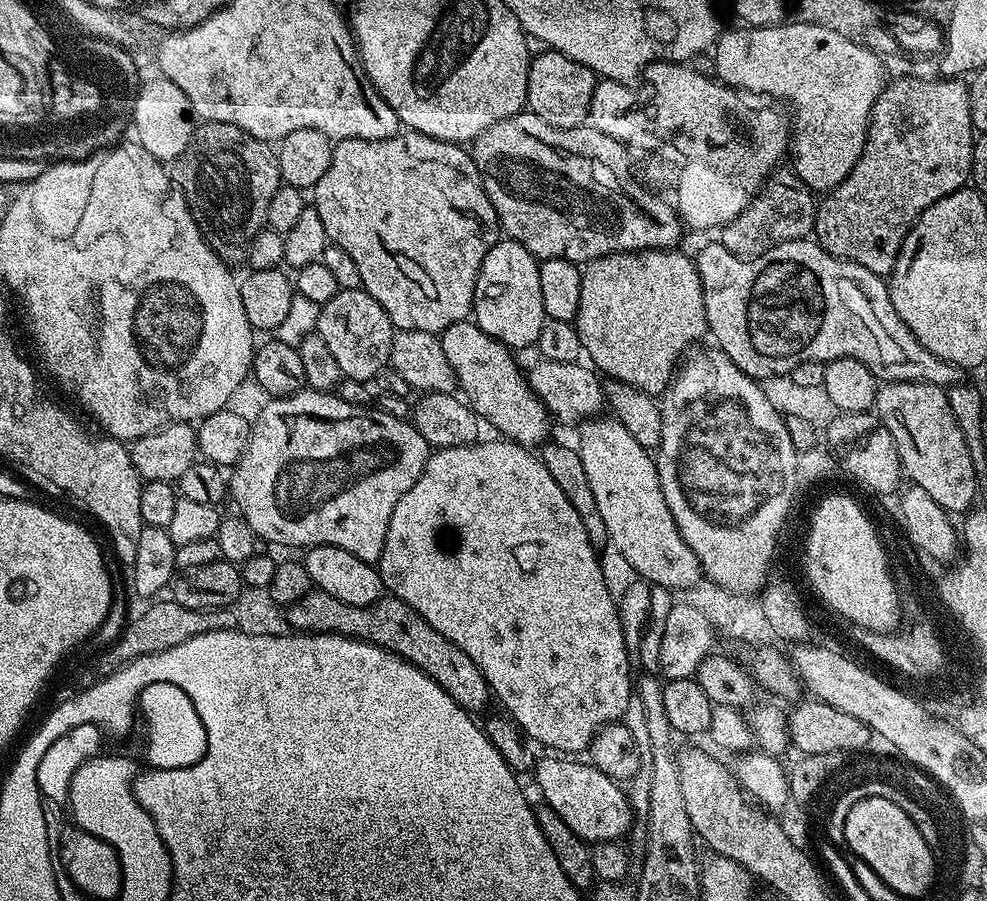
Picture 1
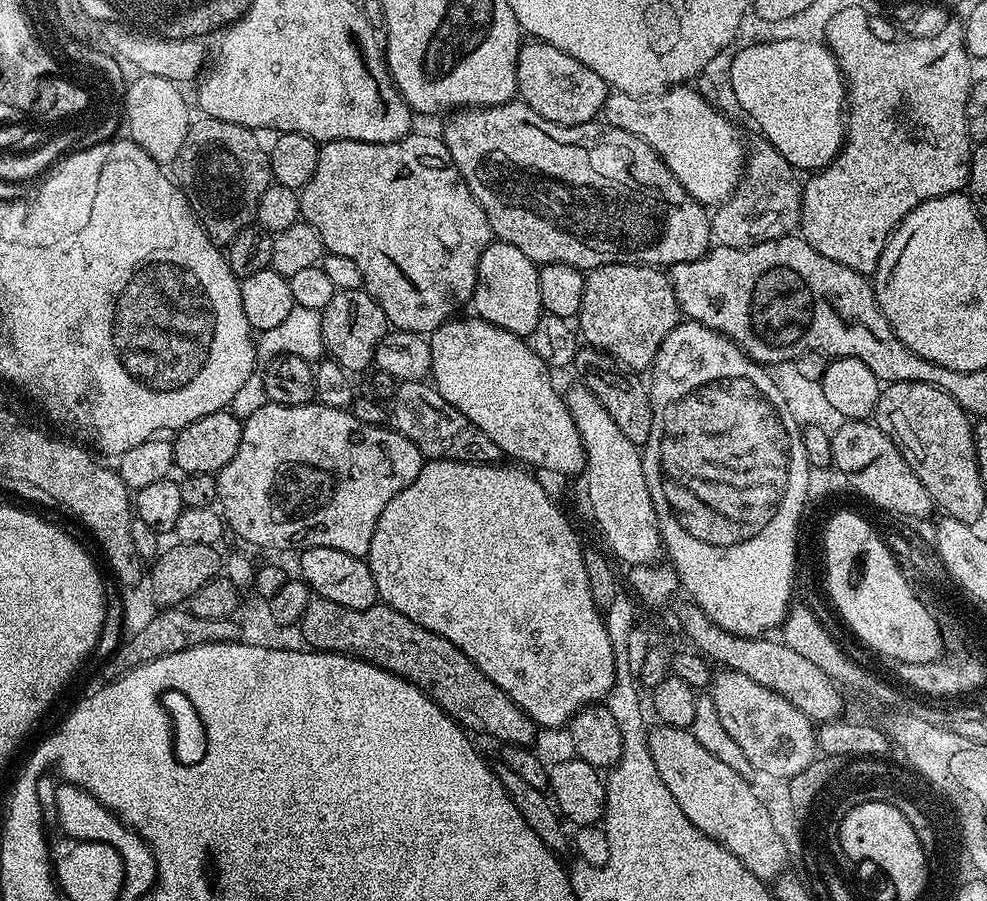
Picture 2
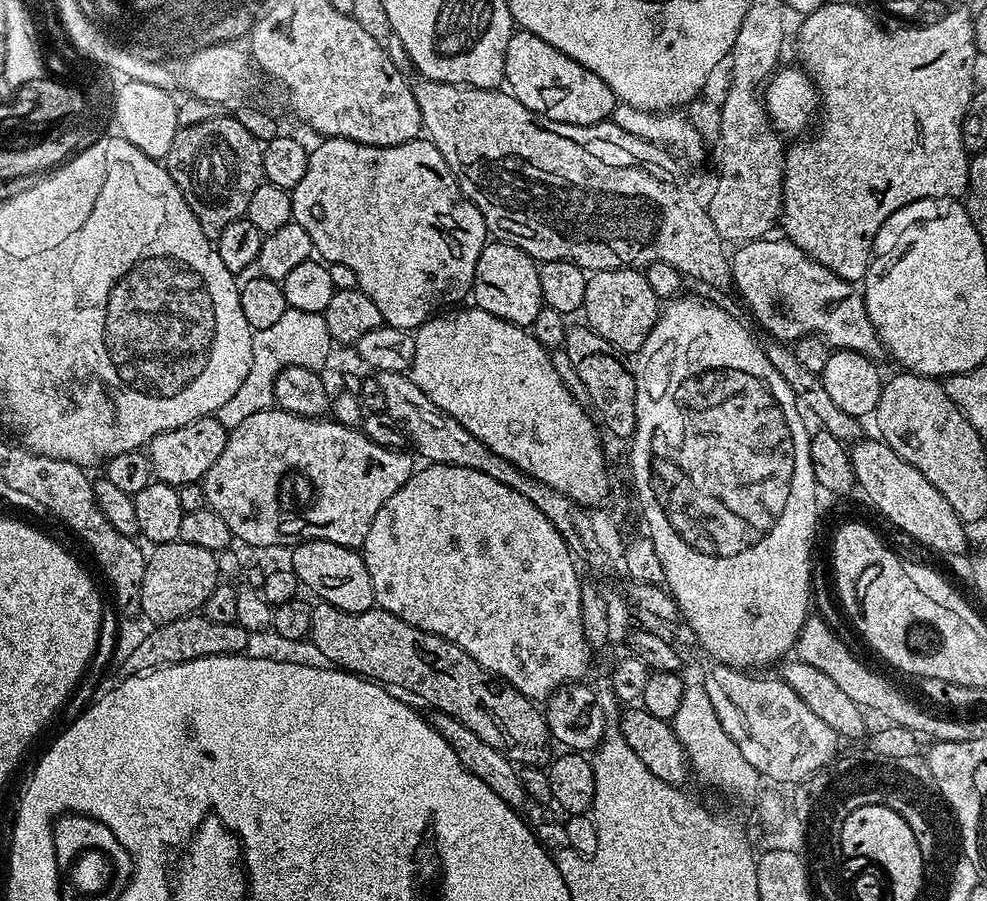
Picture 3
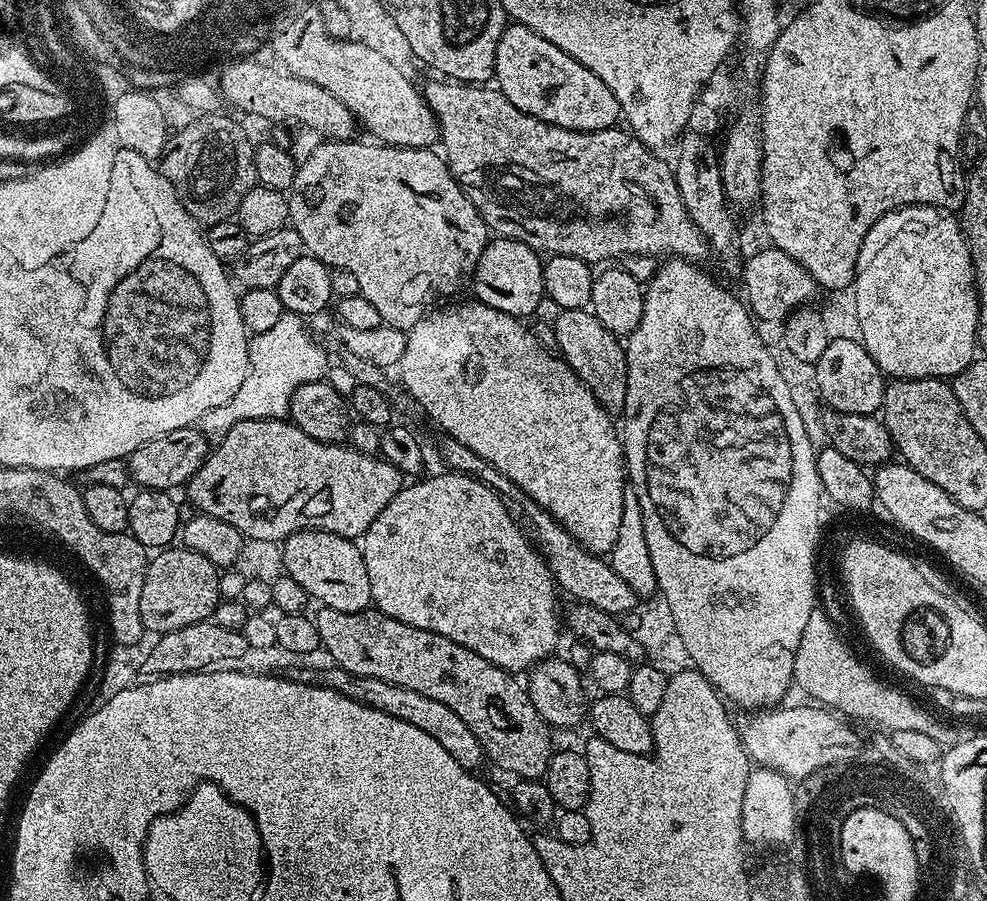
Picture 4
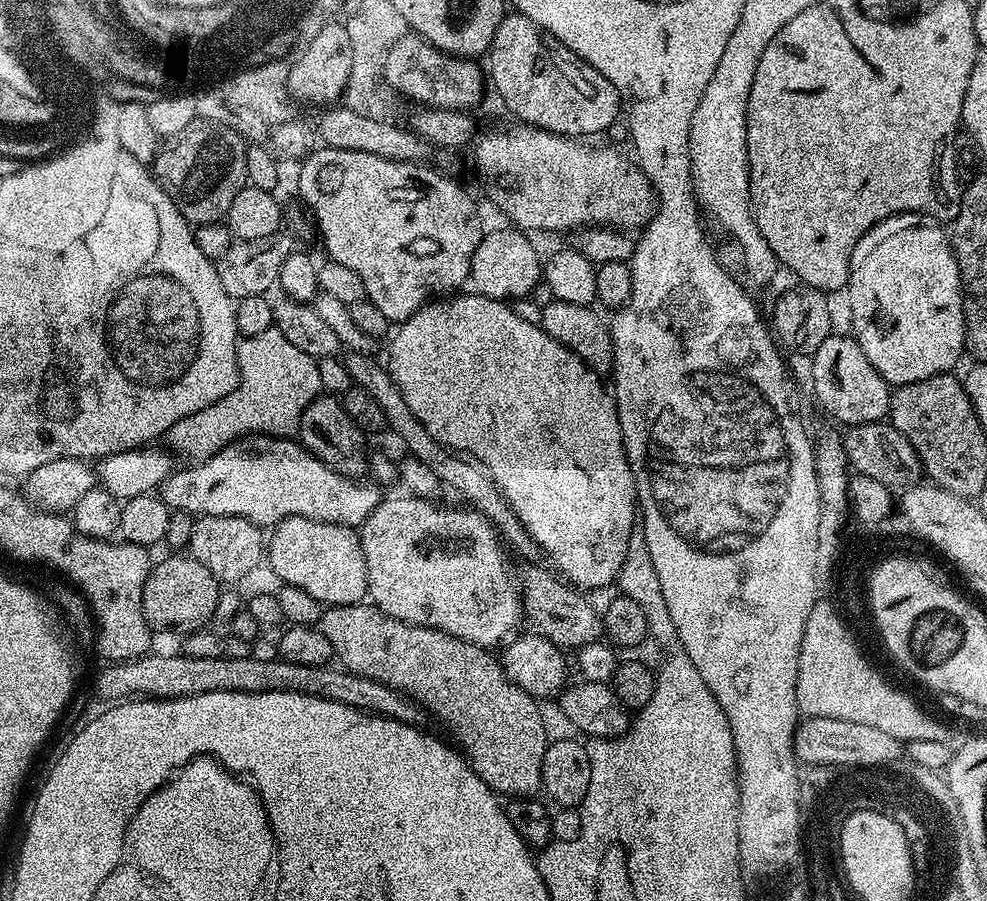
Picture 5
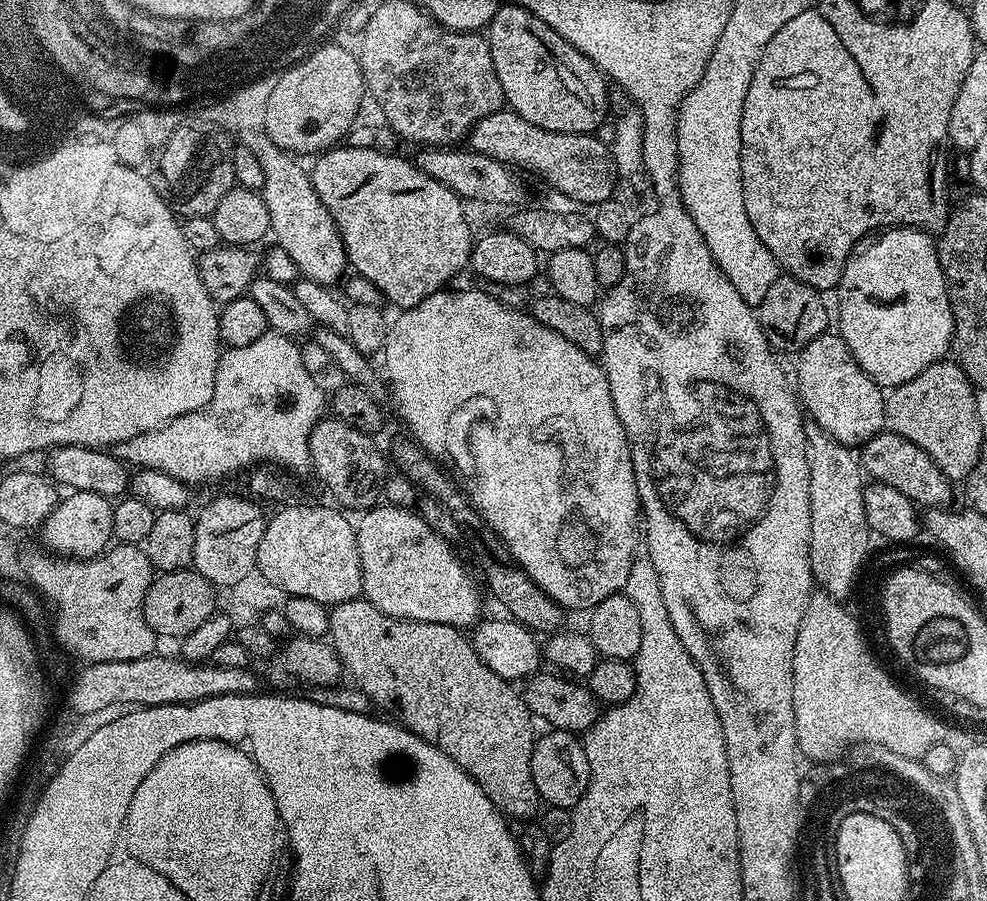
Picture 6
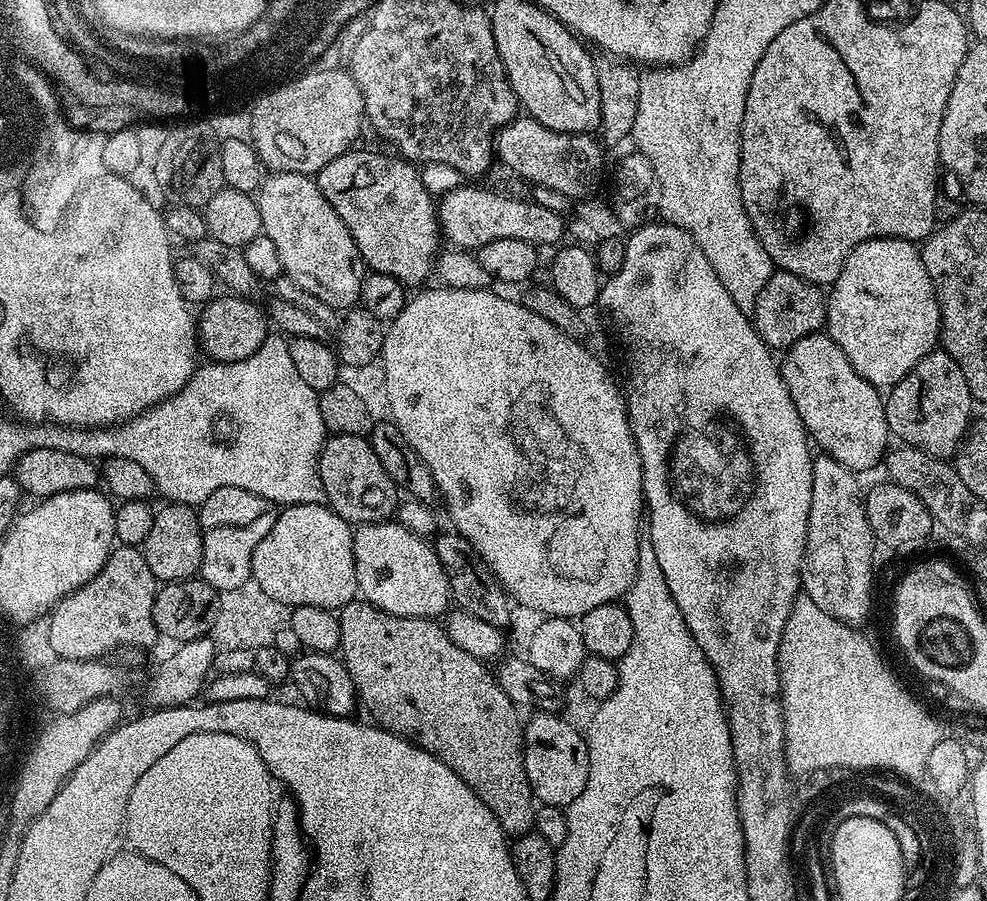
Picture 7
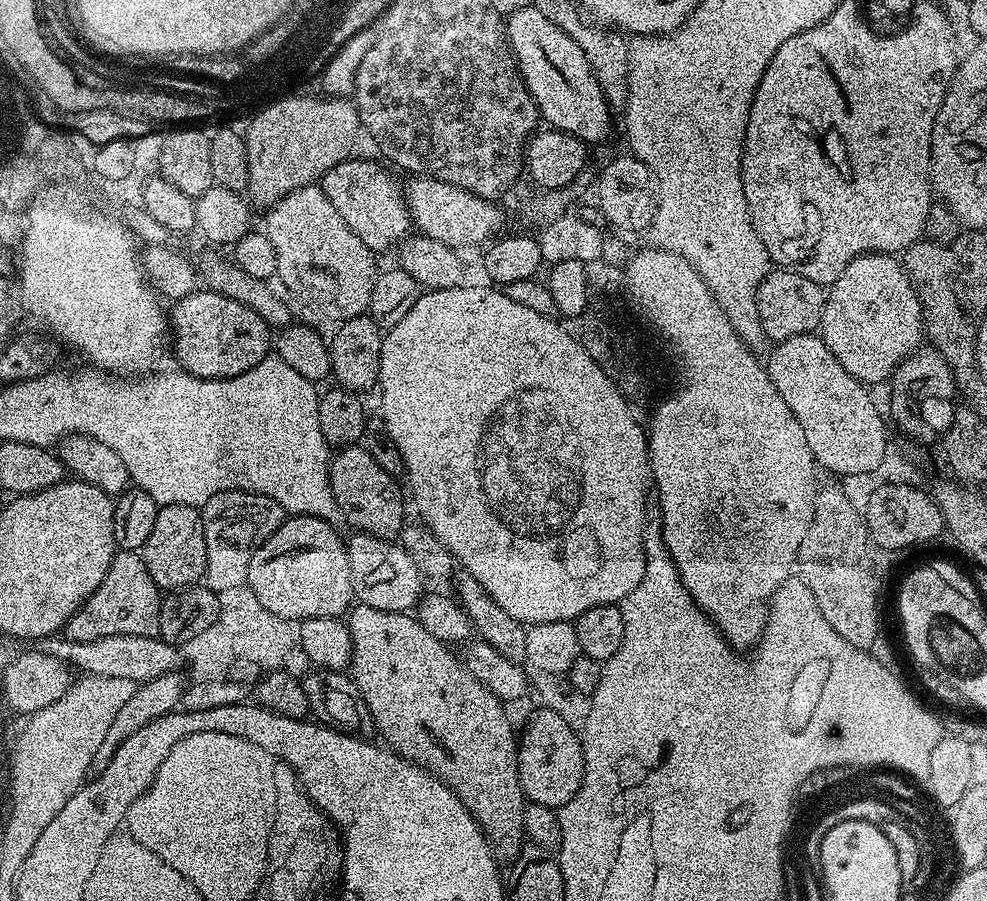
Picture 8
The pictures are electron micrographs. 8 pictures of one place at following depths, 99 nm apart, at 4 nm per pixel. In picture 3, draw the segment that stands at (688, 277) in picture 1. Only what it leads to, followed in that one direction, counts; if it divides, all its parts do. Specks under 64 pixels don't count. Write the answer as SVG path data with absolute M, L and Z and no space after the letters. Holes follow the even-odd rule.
M611 268L588 276L582 316L606 342L615 346L617 353L635 354L650 334L662 311L662 301L654 294L647 275L634 268Z

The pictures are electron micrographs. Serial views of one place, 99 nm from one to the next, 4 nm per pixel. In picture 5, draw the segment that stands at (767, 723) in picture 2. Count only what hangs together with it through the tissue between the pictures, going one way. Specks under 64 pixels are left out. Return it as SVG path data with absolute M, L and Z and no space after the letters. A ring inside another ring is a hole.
M817 716L807 717L797 725L792 737L792 747L796 758L801 763L806 762L805 765L808 766L834 764L865 767L871 765L870 762L876 758L894 760L902 754L901 743L891 738L890 734L875 729L874 726Z

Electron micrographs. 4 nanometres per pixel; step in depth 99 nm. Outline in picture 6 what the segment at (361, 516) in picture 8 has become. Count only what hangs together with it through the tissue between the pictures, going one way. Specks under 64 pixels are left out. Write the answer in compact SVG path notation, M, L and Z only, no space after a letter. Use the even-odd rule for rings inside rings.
M328 414L316 423L314 430L310 430L310 438L308 445L310 446L310 462L312 463L311 471L316 472L318 479L324 483L324 488L333 496L335 503L341 509L360 508L359 510L367 510L373 507L374 501L378 496L378 489L381 487L382 481L386 475L386 467L384 468L384 460L386 464L386 456L376 449L376 444L369 433L362 430L354 430L354 426L346 426L346 422L337 420L335 416Z

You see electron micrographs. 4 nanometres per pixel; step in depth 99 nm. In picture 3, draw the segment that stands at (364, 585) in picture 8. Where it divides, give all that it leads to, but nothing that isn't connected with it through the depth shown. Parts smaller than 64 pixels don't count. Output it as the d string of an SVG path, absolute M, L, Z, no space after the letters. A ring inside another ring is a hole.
M429 463L424 469L413 471L412 477L402 485L390 498L386 498L386 506L374 514L374 522L370 522L370 534L366 534L366 542L362 549L366 562L366 570L370 574L370 586L374 586L375 607L384 612L402 618L402 622L410 622L410 626L418 626L418 630L426 630L454 642L474 662L494 676L499 676L510 686L517 688L523 696L537 702L547 701L552 693L564 685L572 685L583 681L588 672L588 656L590 649L582 626L582 598L580 597L581 573L576 573L577 561L562 534L542 514L534 503L524 494L512 490L509 486L498 482L489 474L466 466L452 464Z

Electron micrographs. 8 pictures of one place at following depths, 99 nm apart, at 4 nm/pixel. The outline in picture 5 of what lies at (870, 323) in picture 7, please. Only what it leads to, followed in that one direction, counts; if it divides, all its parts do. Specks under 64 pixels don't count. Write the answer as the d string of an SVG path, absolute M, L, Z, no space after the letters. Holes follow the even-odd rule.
M903 212L900 216L891 216L882 222L878 222L865 234L858 242L858 246L852 255L852 272L848 275L848 286L846 295L848 295L848 308L852 311L852 328L850 334L862 346L862 354L866 354L866 362L882 374L884 381L889 386L899 386L925 380L931 376L937 376L939 372L952 372L955 364L959 362L960 355L965 355L964 346L964 288L960 285L960 271L956 261L956 253L952 251L952 242L947 231L944 232L939 223L925 218L919 214Z

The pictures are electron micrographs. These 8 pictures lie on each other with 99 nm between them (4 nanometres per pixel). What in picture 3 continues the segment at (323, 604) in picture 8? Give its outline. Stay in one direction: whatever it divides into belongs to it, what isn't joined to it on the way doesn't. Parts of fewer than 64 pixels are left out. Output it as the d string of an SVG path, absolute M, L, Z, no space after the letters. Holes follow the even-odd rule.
M304 540L292 548L292 573L305 589L309 588L325 604L333 604L347 612L365 612L375 605L374 586L370 586L370 574L366 570L363 555L355 548L338 546L325 540Z

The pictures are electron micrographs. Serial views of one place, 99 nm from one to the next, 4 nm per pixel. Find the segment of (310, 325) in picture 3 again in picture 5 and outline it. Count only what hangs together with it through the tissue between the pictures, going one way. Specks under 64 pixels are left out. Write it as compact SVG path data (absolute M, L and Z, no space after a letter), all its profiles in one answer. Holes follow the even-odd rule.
M274 326L262 330L262 334L243 337L236 346L236 361L240 367L240 380L233 392L214 402L214 406L206 406L206 410L198 410L198 414L190 414L170 426L166 433L166 441L168 440L169 444L167 447L177 457L189 456L189 461L192 462L208 460L233 440L246 436L291 437L299 429L306 406L310 406L310 402L321 395L318 361L310 354L302 354L302 350L298 350L298 346L289 342L286 334L282 334L282 330Z

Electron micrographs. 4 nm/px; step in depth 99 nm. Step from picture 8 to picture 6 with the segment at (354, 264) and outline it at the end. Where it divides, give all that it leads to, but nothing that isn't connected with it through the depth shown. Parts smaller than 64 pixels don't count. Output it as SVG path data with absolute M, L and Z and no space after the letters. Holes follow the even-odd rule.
M261 78L239 89L240 113L236 116L236 128L240 131L239 143L254 150L254 158L258 158L262 166L262 195L266 210L270 210L270 232L273 237L276 235L275 243L286 250L290 258L294 258L294 264L298 266L303 279L336 286L345 279L350 268L338 226L330 210L322 206L322 198L318 198L314 190L309 169L303 168L300 165L303 163L295 155L283 152L262 127L272 85L271 79Z

